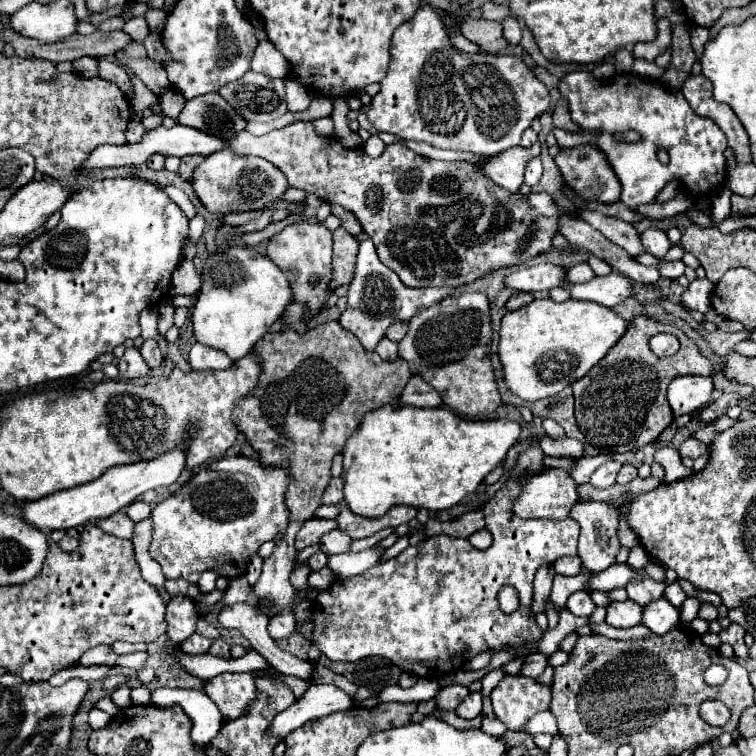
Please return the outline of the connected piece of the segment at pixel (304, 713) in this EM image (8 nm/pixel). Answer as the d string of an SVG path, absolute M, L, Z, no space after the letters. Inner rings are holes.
M310 685L308 691L296 699L288 709L278 713L266 735L284 739L294 729L302 727L306 721L326 717L328 713L344 711L352 707L352 697L334 685Z

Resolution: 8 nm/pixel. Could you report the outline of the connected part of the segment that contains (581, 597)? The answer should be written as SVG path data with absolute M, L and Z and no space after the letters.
M572 593L572 597L568 599L568 605L566 605L568 611L572 611L574 615L580 615L580 617L590 617L596 609L594 601L590 599L588 593Z

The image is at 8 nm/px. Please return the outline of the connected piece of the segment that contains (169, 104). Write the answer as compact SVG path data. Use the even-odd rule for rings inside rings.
M174 89L166 91L164 95L160 95L160 101L162 101L162 105L160 105L162 113L166 113L168 117L174 117L174 119L180 115L180 111L182 111L182 107L186 103L186 99Z

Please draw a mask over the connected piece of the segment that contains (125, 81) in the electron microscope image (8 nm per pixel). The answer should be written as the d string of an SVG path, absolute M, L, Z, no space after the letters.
M98 59L98 73L100 77L108 79L108 81L114 81L116 85L122 85L128 93L130 93L130 99L134 99L134 87L132 87L132 81L130 81L130 75L114 61L108 61L108 59Z

